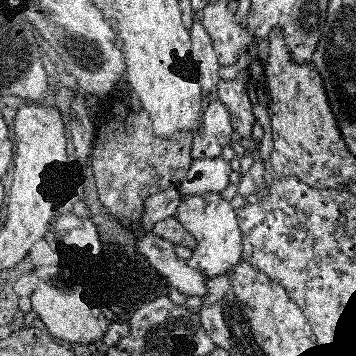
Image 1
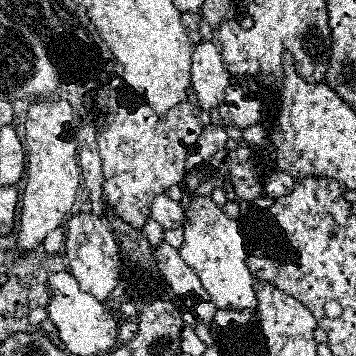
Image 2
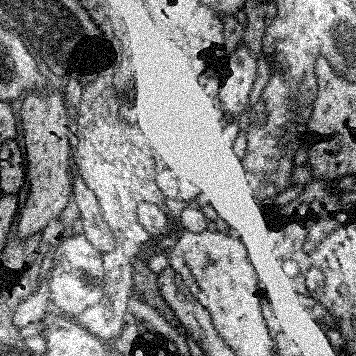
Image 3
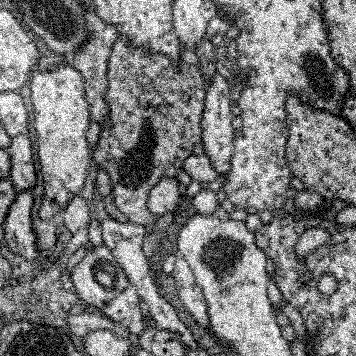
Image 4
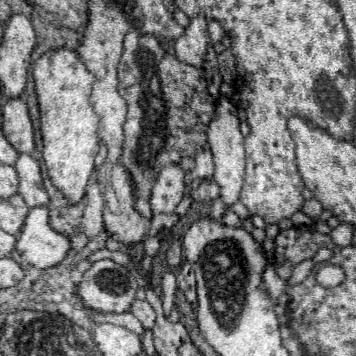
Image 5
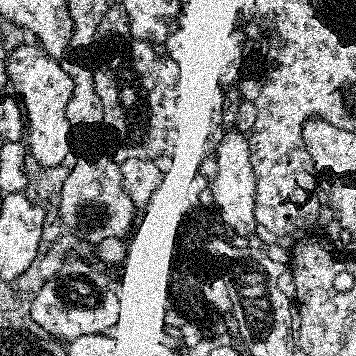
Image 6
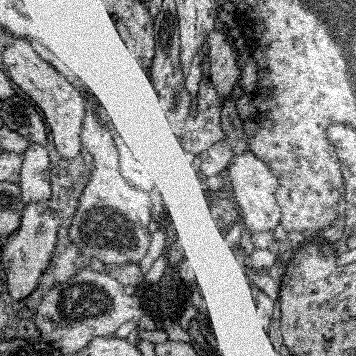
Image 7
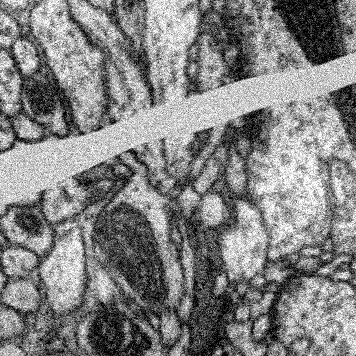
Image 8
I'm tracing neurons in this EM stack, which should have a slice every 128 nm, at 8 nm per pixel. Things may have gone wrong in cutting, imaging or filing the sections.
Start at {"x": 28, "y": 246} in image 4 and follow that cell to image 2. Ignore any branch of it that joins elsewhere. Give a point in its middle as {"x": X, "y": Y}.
{"x": 4, "y": 202}

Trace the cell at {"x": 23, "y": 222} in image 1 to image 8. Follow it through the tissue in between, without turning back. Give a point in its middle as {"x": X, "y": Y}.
{"x": 79, "y": 70}

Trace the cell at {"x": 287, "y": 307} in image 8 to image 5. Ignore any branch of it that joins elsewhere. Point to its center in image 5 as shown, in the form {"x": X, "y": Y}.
{"x": 337, "y": 322}

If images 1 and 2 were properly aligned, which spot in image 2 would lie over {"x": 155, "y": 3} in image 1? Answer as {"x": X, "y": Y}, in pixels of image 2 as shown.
{"x": 145, "y": 5}

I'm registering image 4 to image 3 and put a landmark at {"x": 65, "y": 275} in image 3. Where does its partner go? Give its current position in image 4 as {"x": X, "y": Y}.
{"x": 83, "y": 263}

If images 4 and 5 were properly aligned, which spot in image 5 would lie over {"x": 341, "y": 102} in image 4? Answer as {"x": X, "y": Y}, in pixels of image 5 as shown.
{"x": 342, "y": 113}

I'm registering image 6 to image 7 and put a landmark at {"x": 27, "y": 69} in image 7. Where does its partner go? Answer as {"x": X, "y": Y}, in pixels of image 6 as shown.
{"x": 32, "y": 61}

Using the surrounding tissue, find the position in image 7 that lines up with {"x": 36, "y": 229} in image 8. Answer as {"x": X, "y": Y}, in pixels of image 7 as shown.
{"x": 17, "y": 211}

